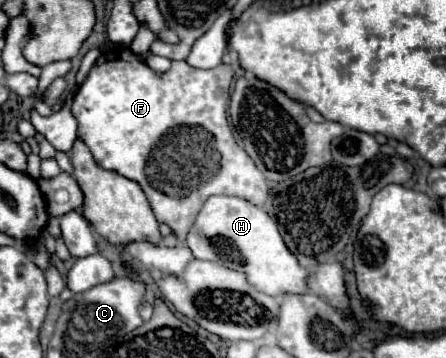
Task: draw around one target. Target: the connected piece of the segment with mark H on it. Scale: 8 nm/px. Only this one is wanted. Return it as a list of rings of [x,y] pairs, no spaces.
[[[225,195],[209,197],[185,243],[197,259],[215,261],[227,269],[245,273],[249,285],[265,295],[279,297],[281,293],[309,293],[309,289],[305,289],[305,273],[309,271],[301,267],[297,257],[287,249],[277,223],[267,215],[267,211],[245,199]]]

